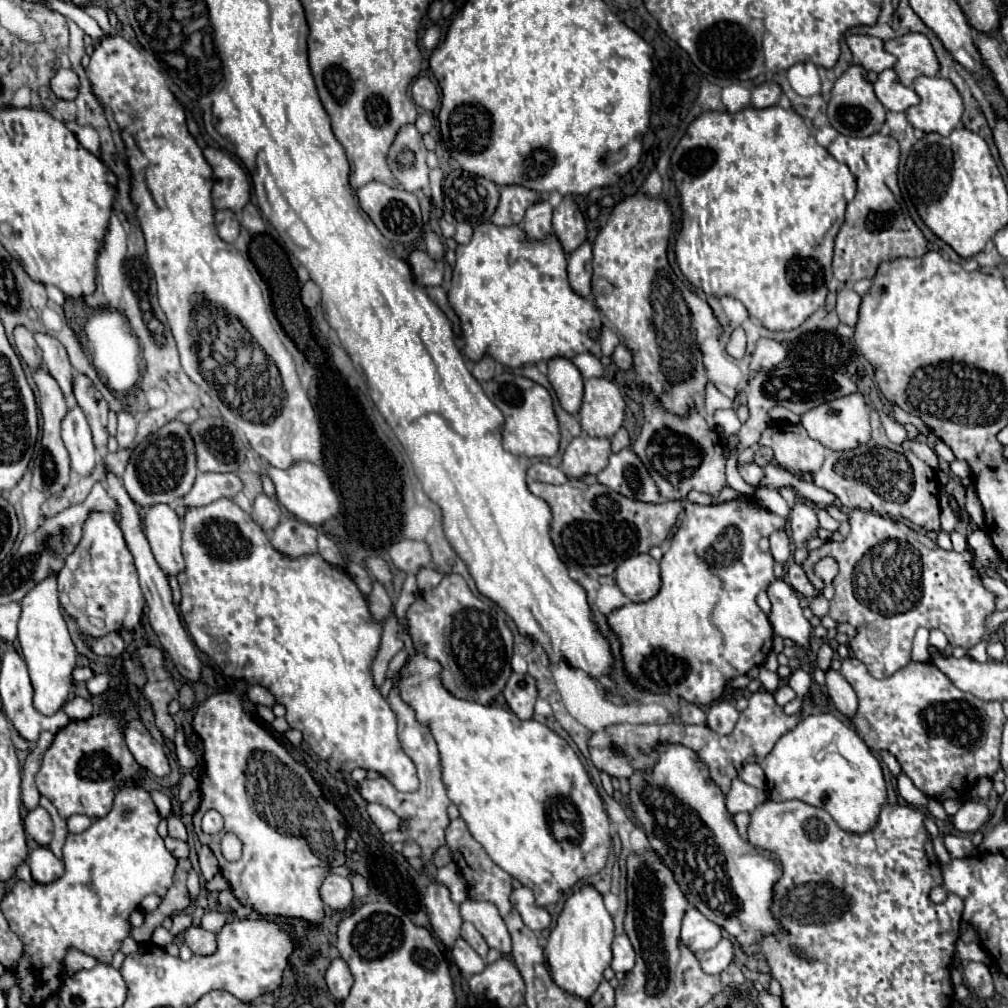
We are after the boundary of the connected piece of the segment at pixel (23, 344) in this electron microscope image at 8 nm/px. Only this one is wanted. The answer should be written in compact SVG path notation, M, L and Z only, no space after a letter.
M17 325L15 331L15 347L19 351L19 355L23 357L23 361L33 369L37 365L41 365L41 349L37 347L35 339L33 339L33 333L27 329L27 327L21 327Z

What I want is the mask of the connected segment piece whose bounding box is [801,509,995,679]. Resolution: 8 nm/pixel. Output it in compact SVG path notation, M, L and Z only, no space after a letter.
M855 509L849 513L851 533L843 541L825 541L825 545L817 551L811 551L809 557L803 561L803 571L813 583L813 587L823 593L823 581L815 577L813 563L825 555L831 555L839 563L839 575L833 581L835 595L829 601L829 617L837 623L851 623L857 629L857 635L849 641L853 655L865 663L867 671L877 677L885 679L893 675L897 669L905 667L911 661L911 645L913 635L919 627L927 629L941 629L953 647L973 647L981 641L985 633L985 617L995 609L995 597L983 587L979 571L973 567L973 555L969 551L955 553L943 551L935 541L927 535L913 531L911 527L885 519L879 513Z

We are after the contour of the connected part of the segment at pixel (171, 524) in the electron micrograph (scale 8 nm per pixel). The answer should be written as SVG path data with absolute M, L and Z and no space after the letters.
M167 503L145 507L143 531L159 567L167 575L177 575L185 569L181 557L181 519Z

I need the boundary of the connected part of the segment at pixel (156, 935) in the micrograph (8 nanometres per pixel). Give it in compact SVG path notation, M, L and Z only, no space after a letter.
M157 927L157 929L153 931L153 935L151 935L151 941L153 941L155 945L159 945L159 947L165 947L165 945L173 943L175 939L169 935L169 931L167 931L167 929L163 929L163 927Z

